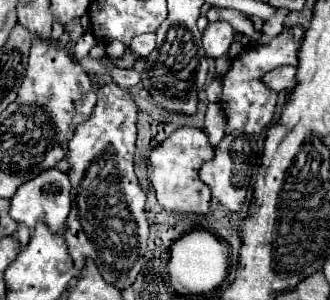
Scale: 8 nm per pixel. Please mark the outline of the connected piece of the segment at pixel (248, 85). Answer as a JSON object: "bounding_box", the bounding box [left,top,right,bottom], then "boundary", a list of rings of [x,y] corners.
{"bounding_box":[220,24,304,134],"boundary":[[[294,24],[292,28],[282,30],[274,40],[266,44],[252,44],[244,52],[232,58],[232,66],[228,74],[222,78],[222,98],[220,106],[226,112],[226,132],[242,130],[250,134],[260,134],[274,116],[278,92],[270,90],[264,84],[264,74],[278,68],[278,66],[296,66],[298,64],[298,44],[304,36],[304,28],[300,24]]]}

